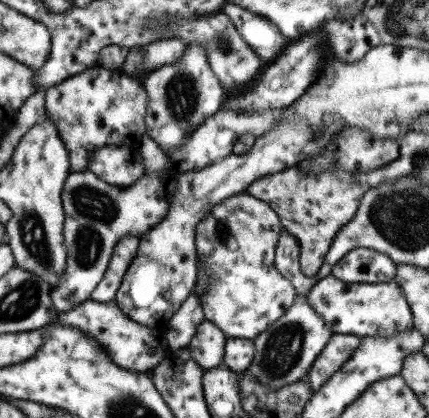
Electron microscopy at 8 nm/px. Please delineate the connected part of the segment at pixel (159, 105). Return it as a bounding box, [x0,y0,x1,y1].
[139,43,228,154]

